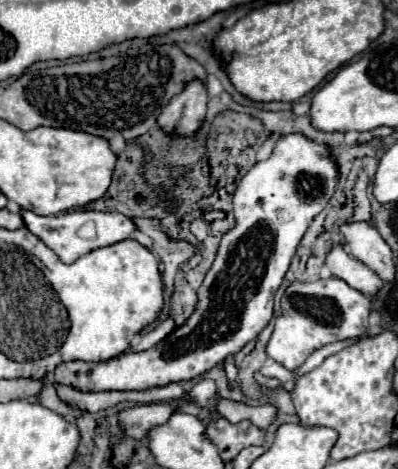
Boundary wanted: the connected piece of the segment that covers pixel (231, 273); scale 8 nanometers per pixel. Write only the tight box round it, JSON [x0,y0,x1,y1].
[54,133,338,391]

